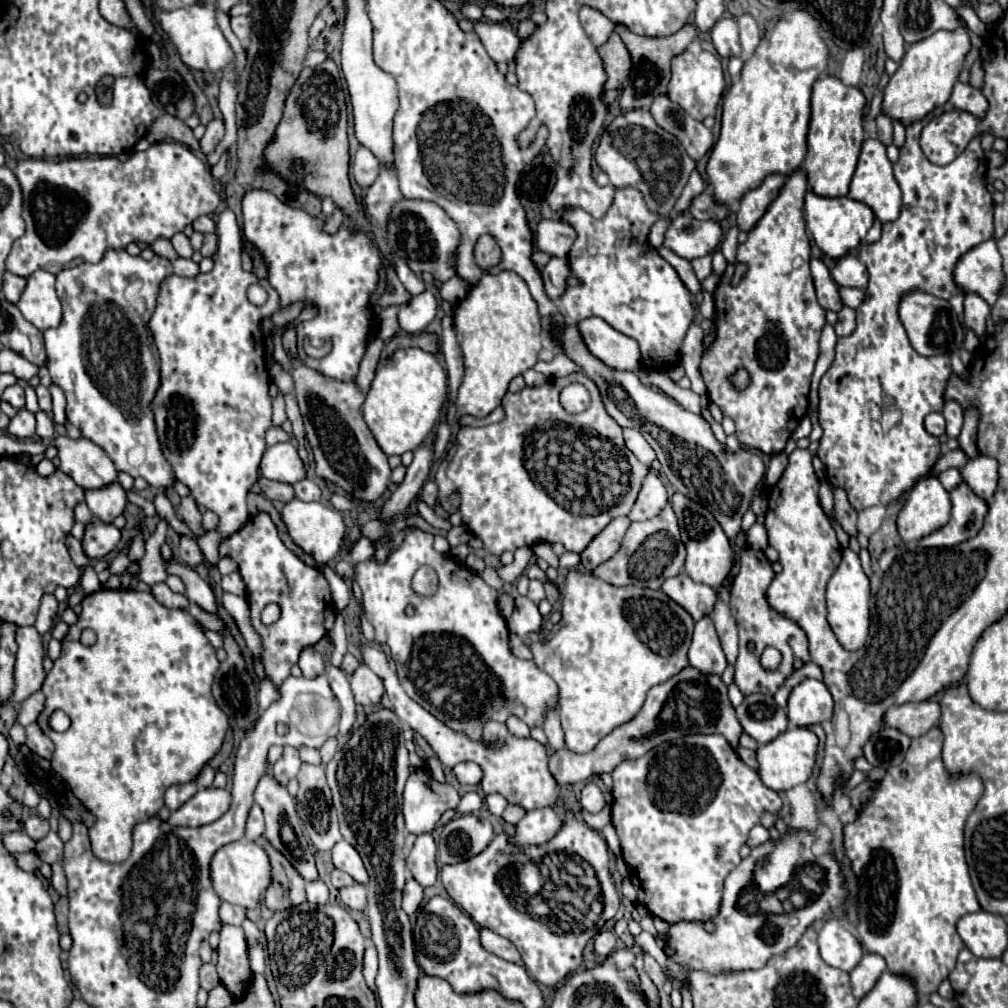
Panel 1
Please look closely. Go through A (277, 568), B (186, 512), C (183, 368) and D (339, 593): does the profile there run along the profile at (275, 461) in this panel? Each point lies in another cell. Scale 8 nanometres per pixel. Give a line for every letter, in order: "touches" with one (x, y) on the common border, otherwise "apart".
A: apart
B: apart
C: touches (260, 460)
D: apart

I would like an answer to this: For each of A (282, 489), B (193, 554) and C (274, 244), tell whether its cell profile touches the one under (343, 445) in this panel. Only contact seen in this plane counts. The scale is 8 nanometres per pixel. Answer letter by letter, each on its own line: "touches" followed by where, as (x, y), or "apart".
A: apart
B: apart
C: touches (321, 372)

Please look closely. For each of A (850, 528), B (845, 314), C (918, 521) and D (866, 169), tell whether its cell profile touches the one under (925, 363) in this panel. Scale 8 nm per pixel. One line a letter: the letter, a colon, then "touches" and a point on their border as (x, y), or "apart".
A: touches (848, 499)
B: touches (854, 327)
C: touches (915, 482)
D: touches (901, 195)

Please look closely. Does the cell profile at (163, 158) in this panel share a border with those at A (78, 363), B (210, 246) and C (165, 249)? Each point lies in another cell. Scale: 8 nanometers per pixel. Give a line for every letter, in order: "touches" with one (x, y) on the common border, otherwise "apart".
A: touches (102, 257)
B: apart
C: touches (159, 238)

